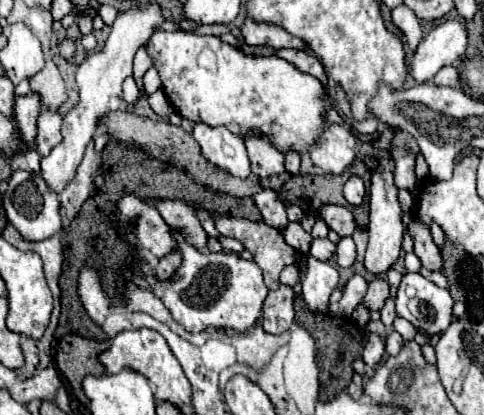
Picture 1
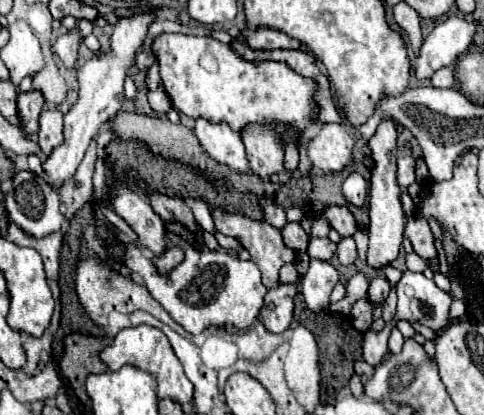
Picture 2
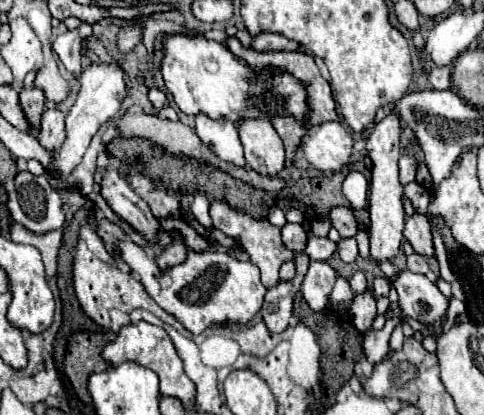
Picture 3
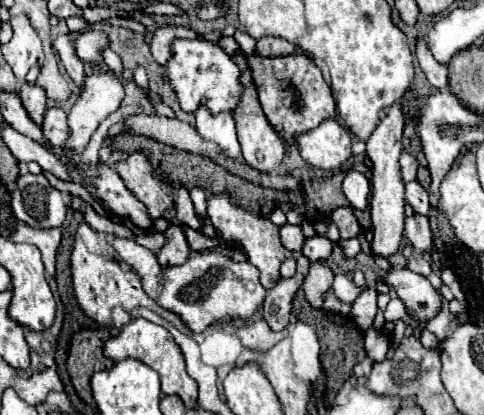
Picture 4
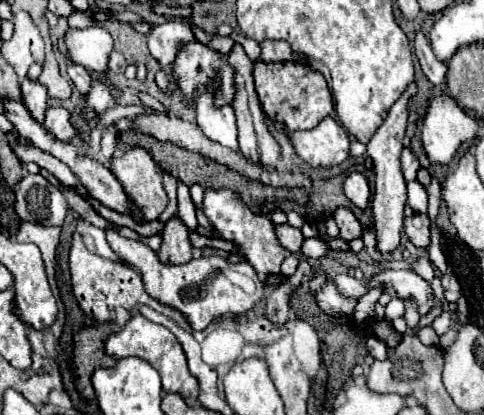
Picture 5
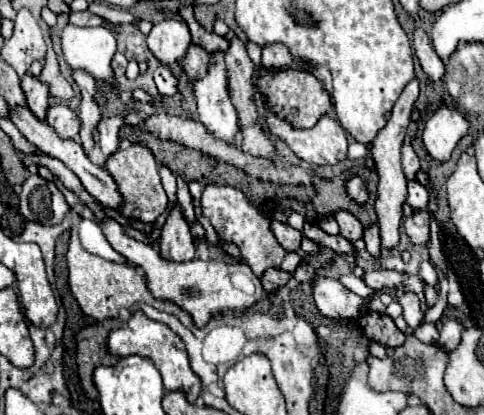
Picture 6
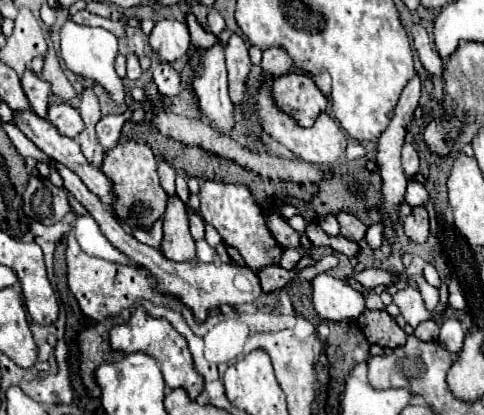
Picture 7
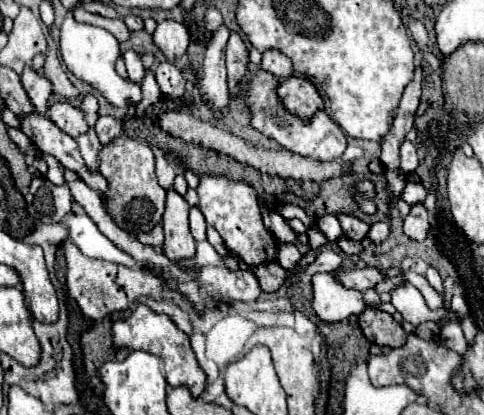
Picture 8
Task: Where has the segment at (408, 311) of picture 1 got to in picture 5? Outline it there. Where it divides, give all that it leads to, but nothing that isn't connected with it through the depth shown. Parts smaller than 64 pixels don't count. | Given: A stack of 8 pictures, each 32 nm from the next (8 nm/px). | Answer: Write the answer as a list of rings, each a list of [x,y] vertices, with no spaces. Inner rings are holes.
[[[384,270],[374,276],[374,284],[378,288],[384,288],[384,286],[394,288],[398,298],[412,300],[420,316],[426,316],[438,304],[438,298],[434,296],[430,282],[426,282],[412,270]]]

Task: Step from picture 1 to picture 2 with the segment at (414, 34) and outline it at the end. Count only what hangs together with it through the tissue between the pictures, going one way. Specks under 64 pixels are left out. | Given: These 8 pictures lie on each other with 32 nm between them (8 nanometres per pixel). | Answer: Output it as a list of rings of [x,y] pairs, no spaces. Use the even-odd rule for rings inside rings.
[[[400,2],[394,6],[394,20],[396,24],[408,34],[410,46],[416,52],[422,44],[422,32],[420,32],[420,18],[414,8],[410,8],[406,2]]]

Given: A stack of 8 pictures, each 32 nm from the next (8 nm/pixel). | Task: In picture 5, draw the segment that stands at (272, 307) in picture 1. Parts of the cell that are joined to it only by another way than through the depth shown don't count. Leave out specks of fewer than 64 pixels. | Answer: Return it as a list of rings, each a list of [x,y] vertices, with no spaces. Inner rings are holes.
[[[296,254],[296,256],[300,258],[296,274],[290,276],[290,278],[286,278],[284,282],[280,282],[278,286],[274,286],[274,288],[270,288],[266,292],[266,312],[264,312],[264,316],[276,328],[280,328],[282,324],[286,324],[288,310],[290,310],[290,296],[302,284],[302,280],[306,280],[310,276],[310,270],[312,270],[312,266],[300,254]]]

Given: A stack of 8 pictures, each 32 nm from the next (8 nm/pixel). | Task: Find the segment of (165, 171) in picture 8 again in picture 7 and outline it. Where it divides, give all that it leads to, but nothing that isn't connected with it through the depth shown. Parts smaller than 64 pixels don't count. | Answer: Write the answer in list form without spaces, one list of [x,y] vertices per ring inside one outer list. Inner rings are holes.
[[[158,160],[158,176],[160,176],[160,184],[162,188],[166,190],[168,196],[174,196],[176,194],[176,186],[174,186],[174,180],[176,180],[176,170],[172,166],[168,166],[166,162]]]

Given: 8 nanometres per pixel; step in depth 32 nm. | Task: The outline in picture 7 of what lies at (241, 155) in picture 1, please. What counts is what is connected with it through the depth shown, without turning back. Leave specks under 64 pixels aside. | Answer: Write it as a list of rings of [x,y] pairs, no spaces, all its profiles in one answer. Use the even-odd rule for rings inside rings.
[[[214,46],[206,50],[204,56],[204,76],[194,80],[194,90],[198,96],[202,120],[216,128],[222,136],[232,136],[234,130],[234,104],[228,96],[224,46]]]

